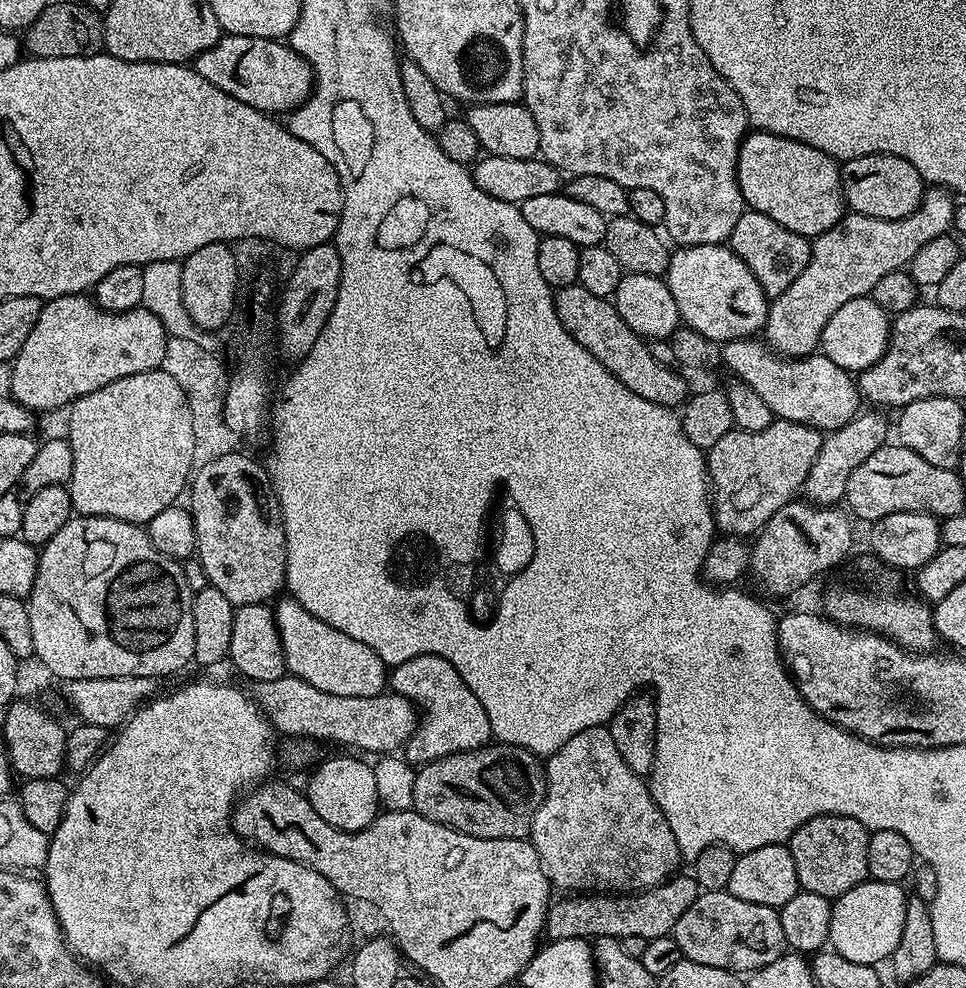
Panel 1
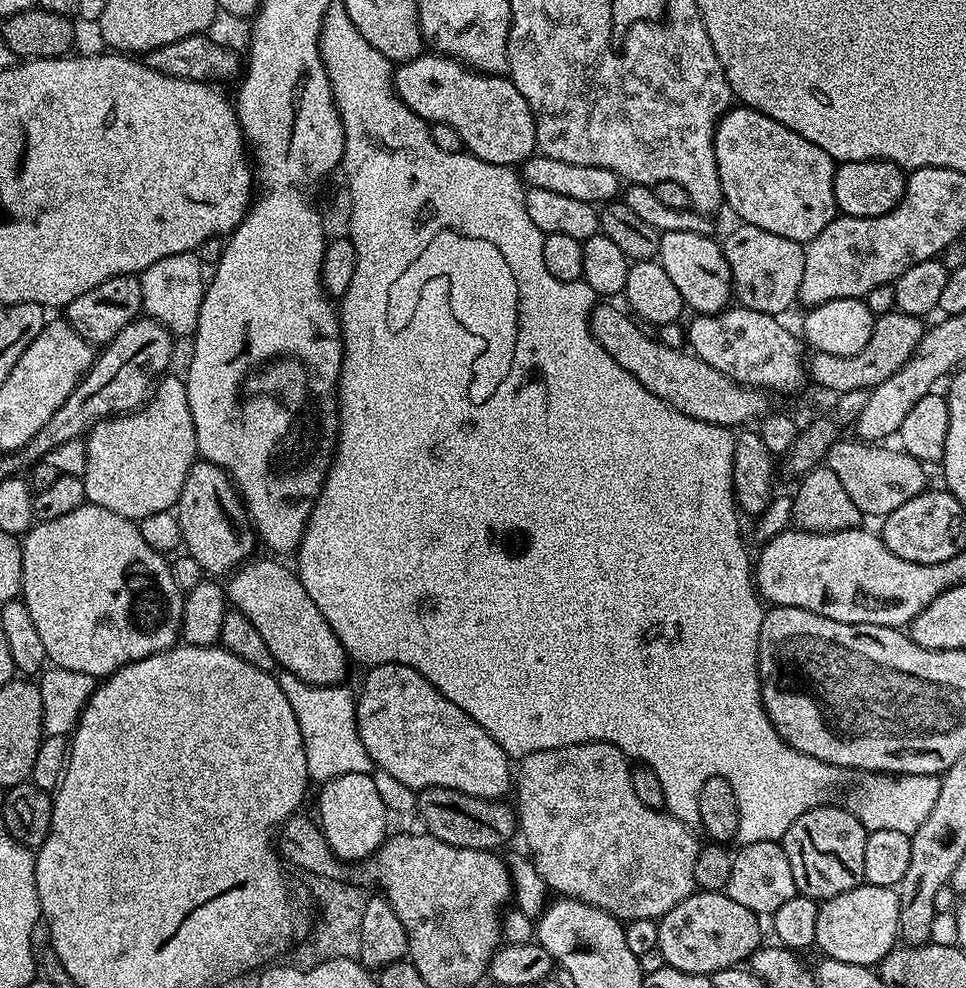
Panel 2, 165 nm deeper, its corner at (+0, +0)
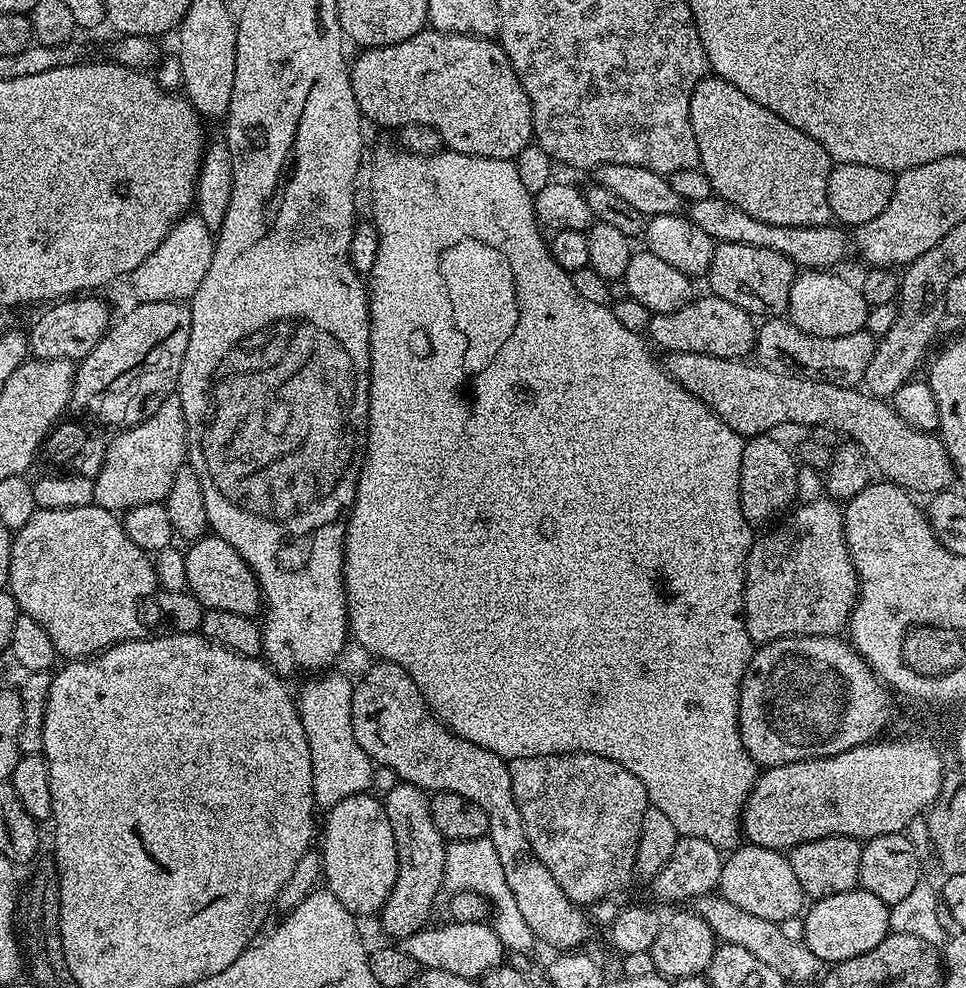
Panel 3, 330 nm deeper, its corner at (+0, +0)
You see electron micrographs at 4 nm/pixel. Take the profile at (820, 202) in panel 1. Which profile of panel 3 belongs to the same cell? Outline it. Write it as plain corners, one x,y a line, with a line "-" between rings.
705,75
704,79
696,83
694,90
690,94
690,126
694,130
694,138
698,142
699,167
704,169
706,178
710,178
713,193
721,196
726,202
734,202
734,206
738,206
738,210
746,210
746,214
754,214
754,218
762,218
762,222
770,222
774,226
822,226
833,219
832,211
830,210
830,198
826,194
828,175
830,175
834,167
832,157
820,145
819,140
810,138
810,134
798,130
798,126
790,126
790,122
786,122
778,114
766,110
766,106
754,102
754,98
742,94
742,90
738,90
738,86
726,82
718,75

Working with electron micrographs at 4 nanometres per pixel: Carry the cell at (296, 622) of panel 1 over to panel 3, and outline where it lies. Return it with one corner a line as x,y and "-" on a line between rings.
205,534
199,540
191,541
187,547
184,557
188,591
194,598
198,598
198,602
204,605
205,609
230,610
230,614
251,617
261,611
260,584
242,554
238,554
238,550
230,546
230,542
215,534

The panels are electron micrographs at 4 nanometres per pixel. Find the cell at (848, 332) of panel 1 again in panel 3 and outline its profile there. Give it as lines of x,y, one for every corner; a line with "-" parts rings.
804,270
797,275
790,290
787,315
806,334
818,334
822,338
838,338
842,334
854,334
867,325
870,311
859,287
843,280
832,270

